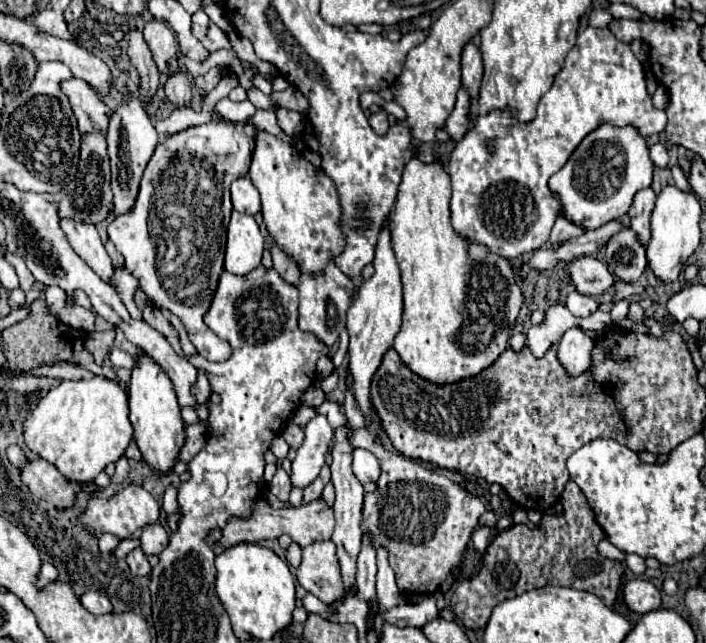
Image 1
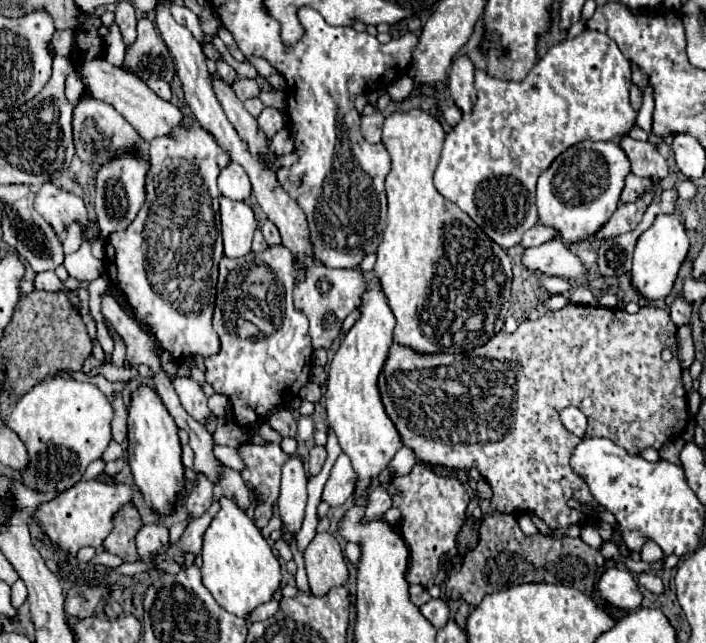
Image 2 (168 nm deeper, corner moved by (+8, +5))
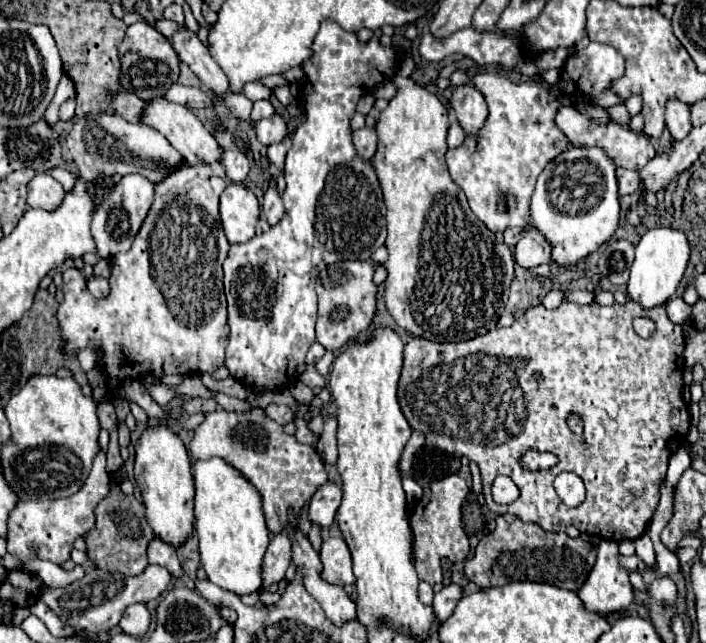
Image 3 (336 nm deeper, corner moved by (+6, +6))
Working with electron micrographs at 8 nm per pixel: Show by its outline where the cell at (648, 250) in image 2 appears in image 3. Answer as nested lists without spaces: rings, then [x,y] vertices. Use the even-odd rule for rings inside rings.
[[[657,227],[647,231],[641,237],[639,245],[635,247],[635,261],[627,283],[629,297],[635,303],[639,303],[643,309],[653,309],[657,305],[667,303],[681,283],[687,261],[689,261],[689,243],[681,231],[667,229],[667,227]]]

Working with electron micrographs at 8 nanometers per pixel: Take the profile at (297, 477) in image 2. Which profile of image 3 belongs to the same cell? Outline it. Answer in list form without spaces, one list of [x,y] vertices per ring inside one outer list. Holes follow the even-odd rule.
[[[283,531],[283,535],[277,535],[269,543],[267,553],[263,557],[263,563],[261,563],[263,585],[261,585],[259,593],[265,591],[265,587],[269,587],[269,585],[279,583],[285,577],[289,563],[291,563],[291,535],[289,535],[289,531]]]

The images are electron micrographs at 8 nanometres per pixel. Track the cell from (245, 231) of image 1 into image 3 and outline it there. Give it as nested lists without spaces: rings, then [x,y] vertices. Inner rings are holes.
[[[229,183],[221,193],[219,212],[229,243],[247,243],[259,221],[259,201],[243,183]]]

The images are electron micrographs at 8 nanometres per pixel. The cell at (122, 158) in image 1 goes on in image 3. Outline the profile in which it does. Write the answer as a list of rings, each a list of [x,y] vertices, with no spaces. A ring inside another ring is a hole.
[[[125,175],[115,183],[115,191],[103,199],[95,213],[91,231],[95,239],[95,251],[99,257],[113,257],[115,253],[131,249],[135,235],[139,233],[147,211],[153,203],[153,183],[143,179],[143,175]]]

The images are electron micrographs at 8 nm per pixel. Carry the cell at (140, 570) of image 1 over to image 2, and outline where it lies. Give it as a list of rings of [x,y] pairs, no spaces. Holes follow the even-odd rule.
[[[127,504],[115,520],[115,526],[107,540],[103,542],[105,550],[111,554],[117,554],[125,562],[137,562],[139,554],[135,550],[135,534],[141,528],[141,516],[133,504]]]

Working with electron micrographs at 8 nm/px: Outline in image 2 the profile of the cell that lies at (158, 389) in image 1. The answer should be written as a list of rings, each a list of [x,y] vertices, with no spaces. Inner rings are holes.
[[[139,386],[131,392],[129,404],[129,464],[133,470],[135,484],[143,492],[143,498],[149,506],[153,506],[161,514],[169,514],[171,506],[177,500],[177,494],[183,490],[183,464],[181,464],[181,444],[179,444],[179,428],[167,408],[161,402],[161,396],[149,388]]]

